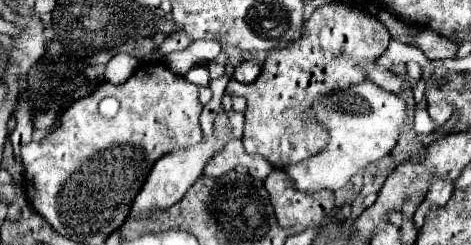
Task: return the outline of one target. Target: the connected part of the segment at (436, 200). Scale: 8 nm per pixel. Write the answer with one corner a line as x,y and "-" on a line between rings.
432,179
430,189
428,189
428,193
426,193
426,199
424,199
424,203
418,207
418,211
416,211
416,215
414,215
414,225
416,225
416,229
422,227
424,217
426,217
428,211
432,211
432,207
440,207
444,201
450,199
452,191
454,191
454,183
452,183
452,181
440,181
440,179
436,181
436,179

